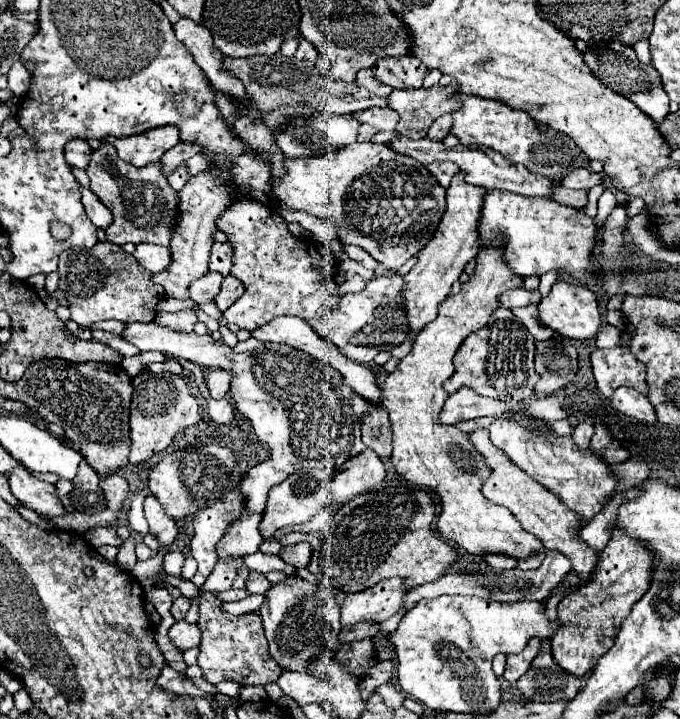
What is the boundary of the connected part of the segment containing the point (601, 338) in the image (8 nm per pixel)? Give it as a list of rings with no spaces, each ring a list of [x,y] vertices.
[[[603,326],[597,334],[597,346],[599,348],[615,348],[621,344],[621,334],[617,334],[617,328]]]

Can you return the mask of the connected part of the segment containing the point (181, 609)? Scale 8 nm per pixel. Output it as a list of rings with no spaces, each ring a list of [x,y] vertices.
[[[185,596],[175,598],[175,600],[173,600],[173,606],[171,606],[173,618],[175,618],[175,620],[183,620],[185,614],[187,614],[187,610],[189,610],[189,606],[191,606],[191,600],[189,600],[189,598],[185,598]]]

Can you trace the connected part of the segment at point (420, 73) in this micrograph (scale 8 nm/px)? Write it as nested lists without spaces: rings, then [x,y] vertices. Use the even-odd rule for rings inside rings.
[[[411,56],[381,58],[371,66],[373,76],[391,88],[419,88],[427,68]]]

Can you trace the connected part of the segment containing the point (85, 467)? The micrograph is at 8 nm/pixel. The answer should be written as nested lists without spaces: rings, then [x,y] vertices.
[[[83,460],[79,464],[79,472],[73,480],[71,500],[75,504],[75,510],[83,514],[99,514],[107,508],[107,500],[103,496],[103,488],[99,486],[99,474]]]

